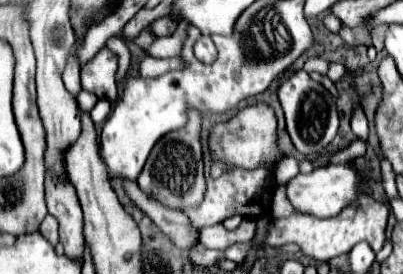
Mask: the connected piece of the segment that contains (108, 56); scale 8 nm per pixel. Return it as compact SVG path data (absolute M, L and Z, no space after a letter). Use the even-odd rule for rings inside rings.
M110 49L100 51L92 63L82 67L82 89L94 93L98 99L114 103L118 99L118 85L114 81L118 71L118 55Z

